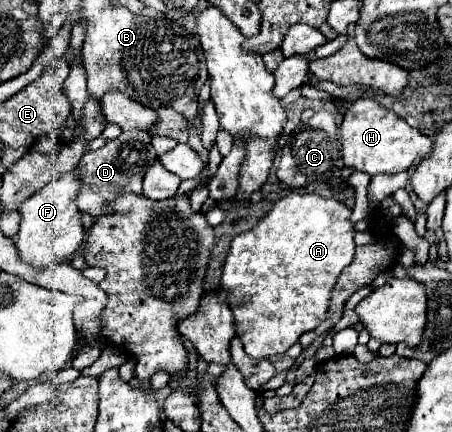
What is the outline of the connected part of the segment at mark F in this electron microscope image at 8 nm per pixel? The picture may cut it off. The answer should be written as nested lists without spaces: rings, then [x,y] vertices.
[[[66,172],[56,176],[52,182],[48,182],[40,192],[32,194],[22,206],[22,222],[20,222],[20,232],[16,234],[16,246],[20,256],[36,268],[44,268],[52,262],[60,262],[74,250],[84,240],[84,226],[82,226],[82,216],[76,206],[76,196],[82,188],[82,180],[76,172]]]

